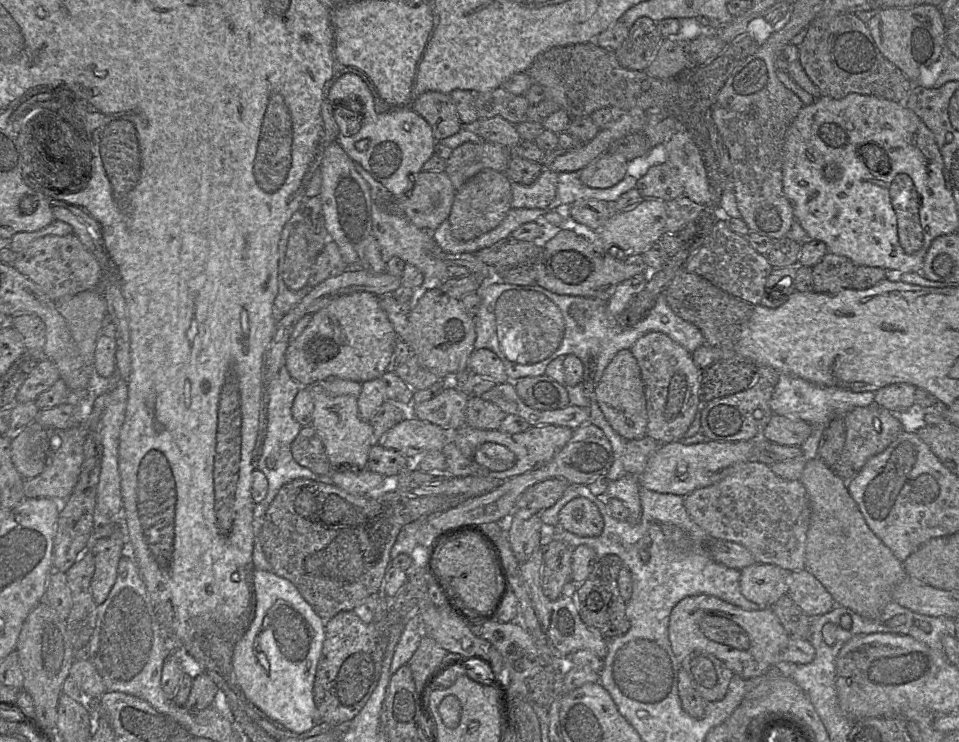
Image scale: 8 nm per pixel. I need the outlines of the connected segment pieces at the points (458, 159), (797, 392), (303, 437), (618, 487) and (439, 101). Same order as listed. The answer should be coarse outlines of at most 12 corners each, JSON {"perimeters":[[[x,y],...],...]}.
{"perimeters":[[[466,142],[445,172],[457,191],[483,169],[506,172],[510,148]],[[780,373],[770,407],[811,426],[803,458],[818,457],[833,419],[875,404],[853,392]],[[312,426],[302,427],[291,447],[294,460],[318,475],[330,462]],[[637,476],[610,481],[604,499],[617,498],[628,509],[626,521],[639,524],[642,507]],[[424,92],[412,109],[436,141],[463,127],[449,94]]]}

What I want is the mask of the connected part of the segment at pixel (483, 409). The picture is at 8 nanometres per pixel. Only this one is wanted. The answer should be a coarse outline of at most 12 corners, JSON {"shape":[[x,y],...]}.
{"shape":[[470,396],[465,425],[499,430],[506,417],[496,404]]}

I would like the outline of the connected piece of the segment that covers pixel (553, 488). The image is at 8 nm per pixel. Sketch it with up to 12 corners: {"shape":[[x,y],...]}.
{"shape":[[541,481],[523,492],[515,509],[542,512],[552,507],[569,483]]}

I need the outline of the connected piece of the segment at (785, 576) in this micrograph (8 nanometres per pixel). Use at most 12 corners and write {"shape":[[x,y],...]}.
{"shape":[[755,563],[740,572],[742,594],[771,607],[792,571]]}

